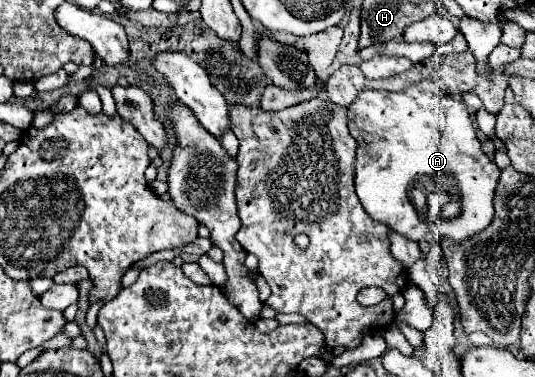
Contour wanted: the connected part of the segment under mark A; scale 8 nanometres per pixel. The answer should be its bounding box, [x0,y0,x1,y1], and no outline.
[347,80,501,242]

